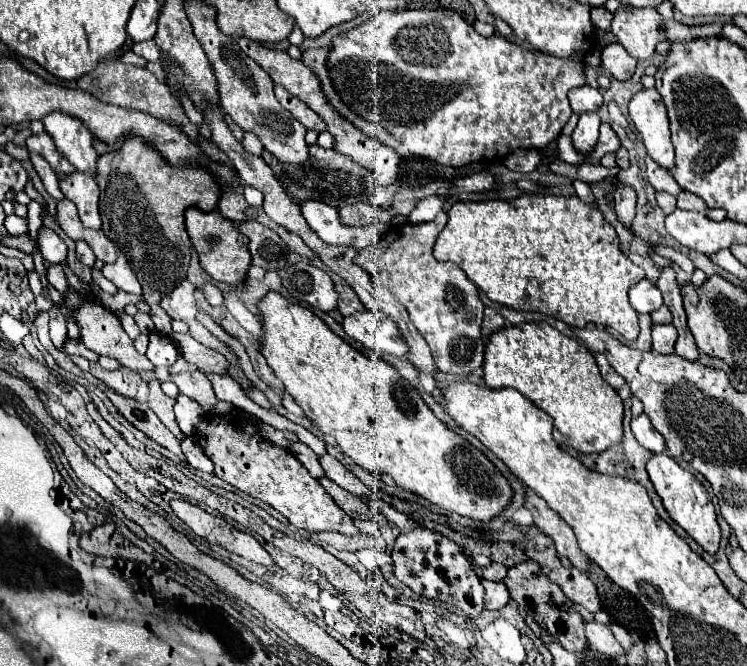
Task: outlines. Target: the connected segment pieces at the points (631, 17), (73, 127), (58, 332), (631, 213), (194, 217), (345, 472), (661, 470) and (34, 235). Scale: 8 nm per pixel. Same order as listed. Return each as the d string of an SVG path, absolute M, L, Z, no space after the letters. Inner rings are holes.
M620 6L616 12L614 12L614 20L612 20L612 32L614 36L618 38L618 42L626 48L626 52L638 60L646 60L654 54L654 48L658 42L662 40L674 41L686 41L694 40L696 38L707 38L720 36L722 32L722 26L720 22L716 24L706 24L698 26L687 26L677 21L662 20L662 16L654 10L654 8L632 8L632 6ZM691 38L692 39L681 39Z
M52 112L42 120L46 132L54 138L58 152L78 170L84 174L96 174L96 150L94 150L94 136L92 132L76 118Z
M47 289L43 290L43 295L53 304L53 307L57 312L56 318L50 322L50 336L52 336L54 346L62 348L62 344L64 344L64 340L66 340L66 322L64 322L64 316L62 316L62 312L60 312L59 308L48 296Z
M616 184L616 214L618 214L618 220L626 226L626 228L632 228L632 222L634 222L634 216L636 216L636 194L634 190L630 190L628 186L622 186L622 184Z
M188 208L184 218L186 218L186 230L190 234L190 240L192 240L194 248L198 250L202 268L216 282L240 286L246 280L246 272L250 268L250 262L252 262L250 252L248 252L248 238L244 234L240 234L240 230L236 228L236 224L232 220L220 216L218 212L204 214L198 208Z
M324 454L320 458L320 464L322 464L324 472L326 472L326 478L336 482L340 488L344 488L344 490L348 490L348 492L352 492L356 496L370 494L370 490L348 468L344 468L336 458L332 458L330 454Z
M654 454L646 466L650 480L658 492L658 496L662 498L664 508L668 510L670 518L682 526L708 554L714 554L720 546L720 526L716 522L716 512L712 506L712 500L706 492L706 488L700 484L700 480L696 480L688 470L684 470L682 466L676 464L674 458L670 458L668 454Z
M32 200L30 204L27 206L28 213L27 213L27 219L28 219L28 235L32 240L35 242L38 242L38 233L39 230L42 227L42 208L41 205Z

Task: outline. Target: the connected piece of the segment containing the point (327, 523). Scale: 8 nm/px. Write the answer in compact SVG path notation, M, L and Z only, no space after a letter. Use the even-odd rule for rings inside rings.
M208 414L198 424L194 440L200 444L204 454L214 462L216 466L214 474L218 478L274 506L296 528L302 528L306 532L340 532L346 536L360 534L354 522L346 518L342 510L338 510L330 494L326 494L326 490L318 486L318 480L310 476L310 472L298 462L298 458L292 452L266 442L258 434L258 428L251 422L243 419L241 421L236 416L233 421L229 417ZM332 516L336 520L332 520Z

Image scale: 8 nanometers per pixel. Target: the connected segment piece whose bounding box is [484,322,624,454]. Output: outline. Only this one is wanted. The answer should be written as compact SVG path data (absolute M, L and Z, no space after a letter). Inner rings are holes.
M546 322L506 326L490 336L484 354L488 388L514 388L554 418L554 440L584 454L600 454L624 438L622 398L602 380L590 350Z

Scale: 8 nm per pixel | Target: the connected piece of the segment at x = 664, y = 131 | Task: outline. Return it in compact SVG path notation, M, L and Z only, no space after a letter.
M640 90L630 100L630 118L642 136L648 156L660 164L664 170L674 168L674 146L670 142L670 128L666 108L662 106L660 94L650 90Z

